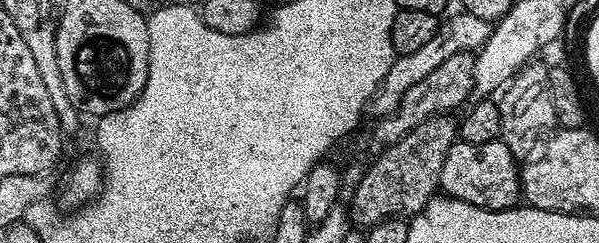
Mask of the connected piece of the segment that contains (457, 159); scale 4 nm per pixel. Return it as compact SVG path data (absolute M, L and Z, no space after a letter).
M458 139L451 150L447 150L439 188L444 195L467 202L471 206L479 206L483 210L502 212L518 207L522 199L518 157L514 156L502 139L478 144Z

